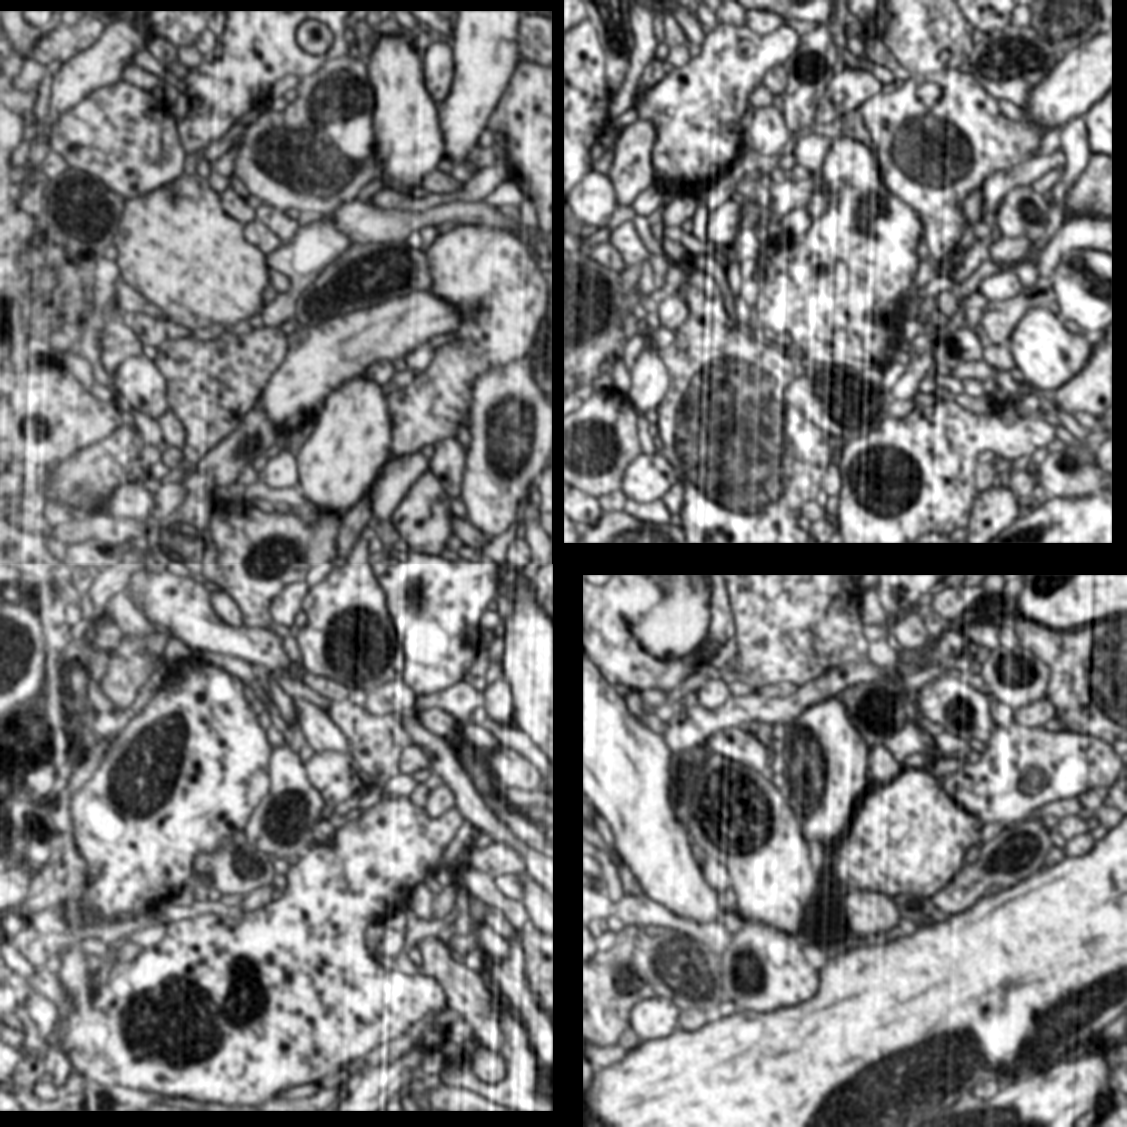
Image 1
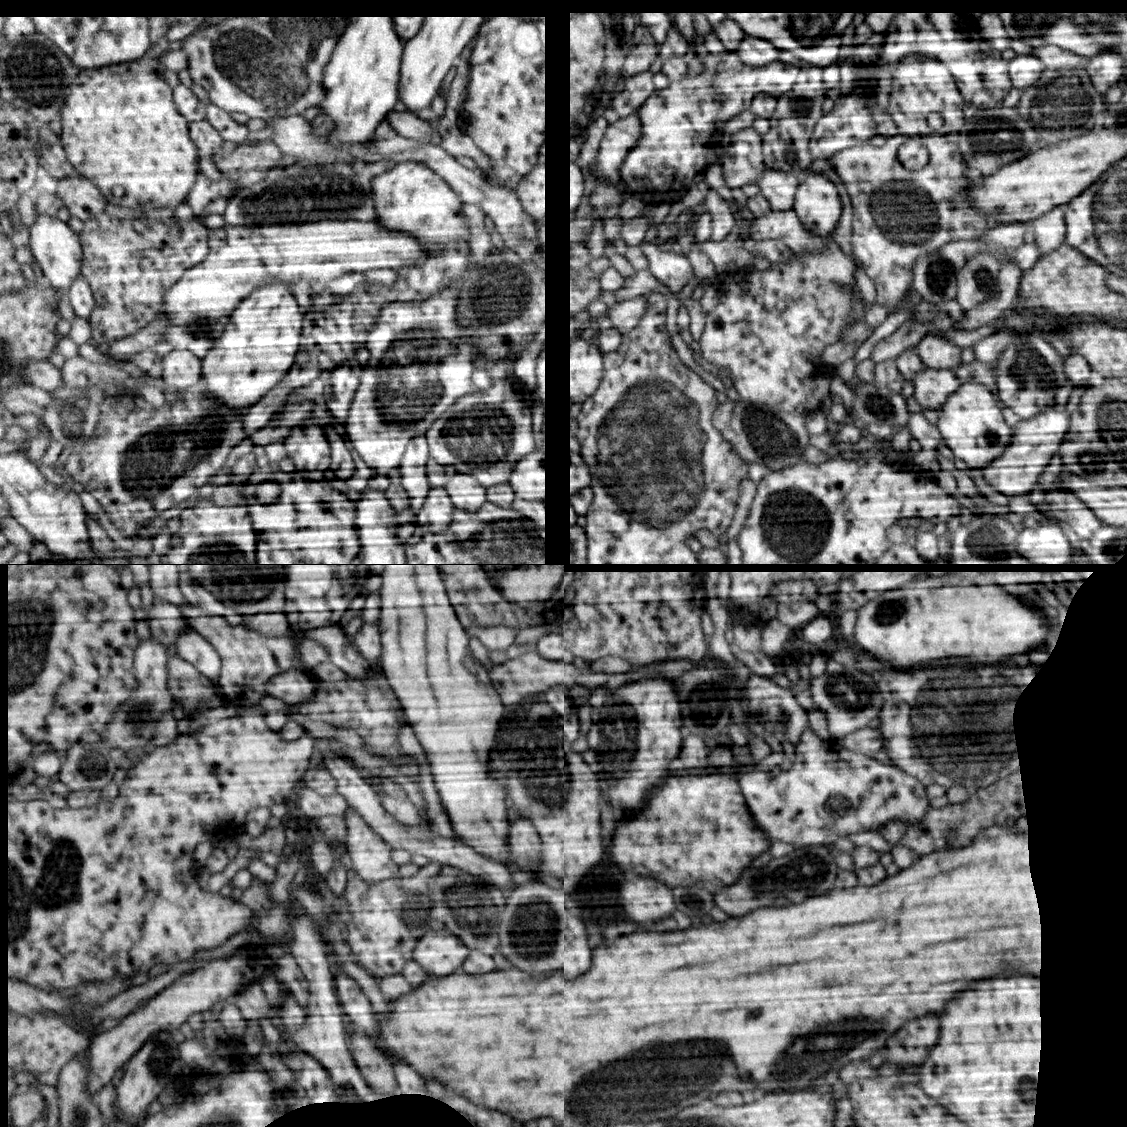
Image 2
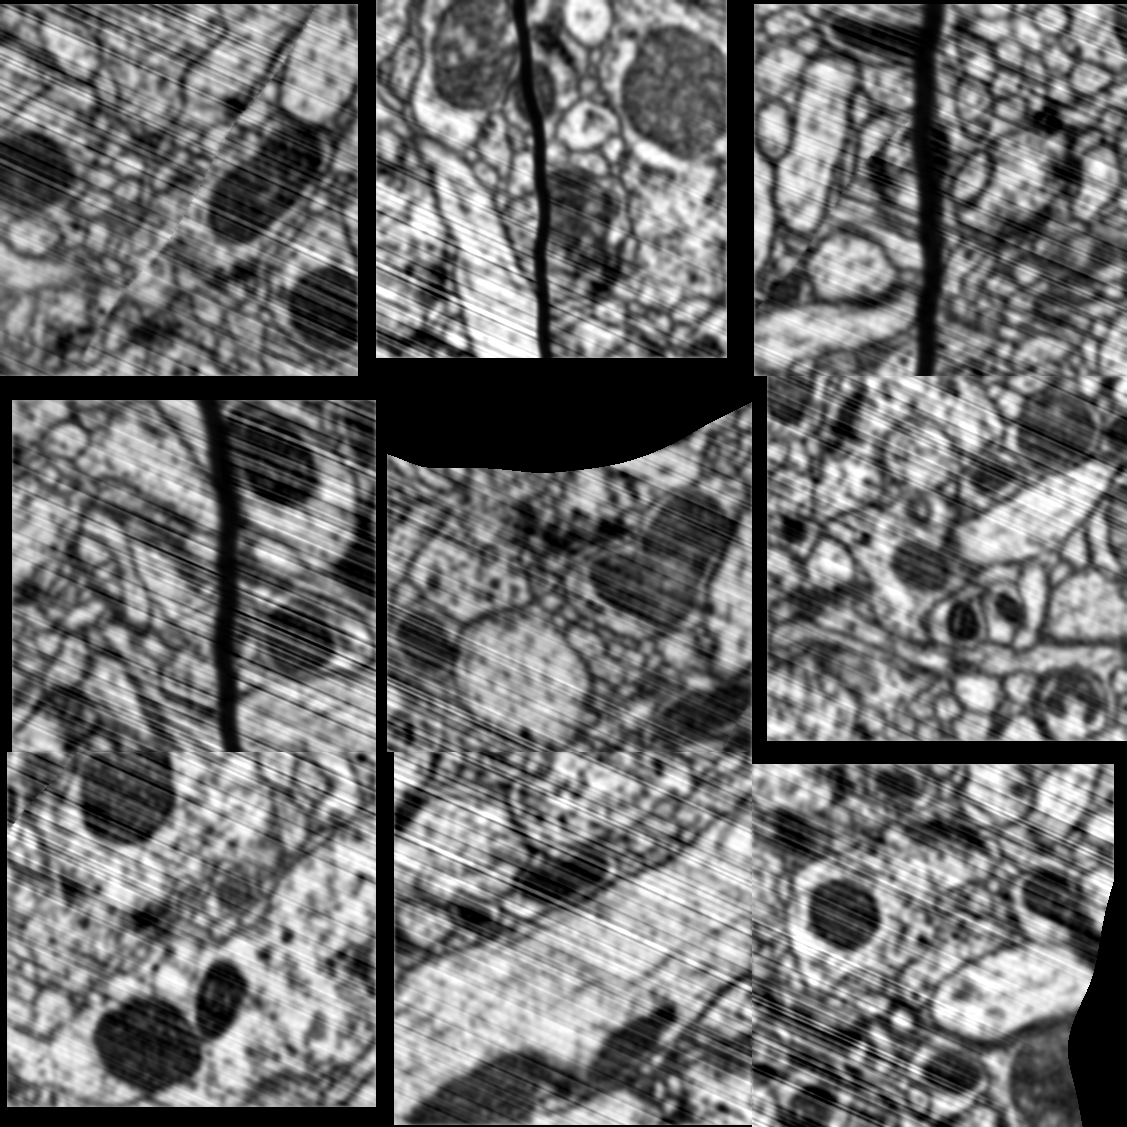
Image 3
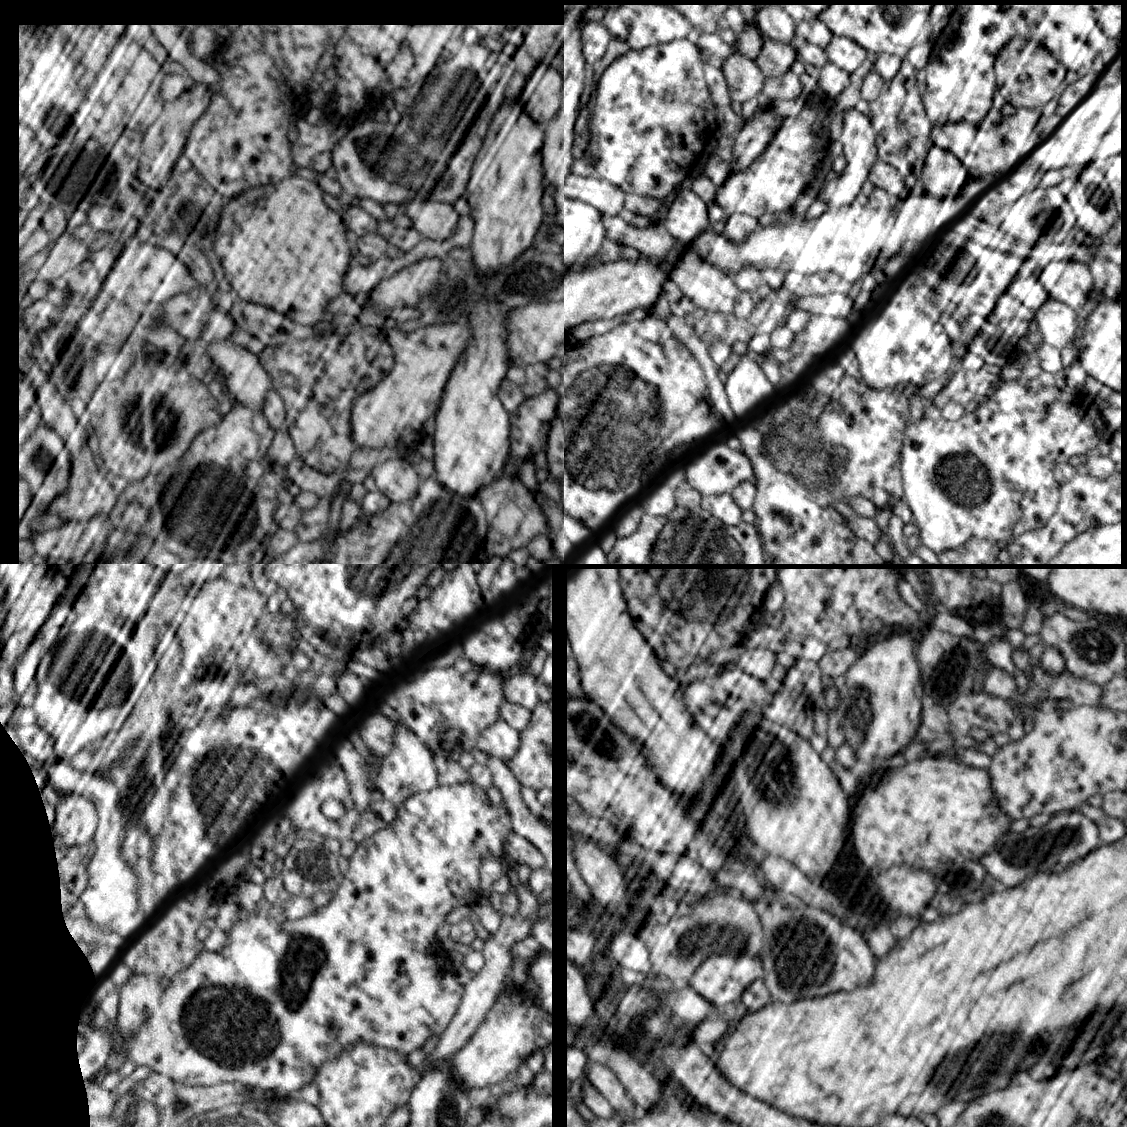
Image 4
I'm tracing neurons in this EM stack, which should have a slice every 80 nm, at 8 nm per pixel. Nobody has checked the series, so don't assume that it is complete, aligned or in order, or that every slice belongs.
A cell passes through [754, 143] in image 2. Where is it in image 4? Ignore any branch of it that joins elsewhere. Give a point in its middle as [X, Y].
[858, 136]

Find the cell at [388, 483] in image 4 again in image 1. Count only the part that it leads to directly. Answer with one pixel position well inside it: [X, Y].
[282, 471]

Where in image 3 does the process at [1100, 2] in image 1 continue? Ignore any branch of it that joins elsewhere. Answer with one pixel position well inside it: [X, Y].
[1092, 380]

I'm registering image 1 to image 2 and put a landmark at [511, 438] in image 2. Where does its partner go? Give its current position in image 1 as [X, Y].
[612, 441]

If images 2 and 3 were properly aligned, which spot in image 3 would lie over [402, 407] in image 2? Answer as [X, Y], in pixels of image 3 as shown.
[475, 85]

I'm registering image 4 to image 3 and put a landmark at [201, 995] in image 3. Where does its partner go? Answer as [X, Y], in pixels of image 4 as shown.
[287, 972]

